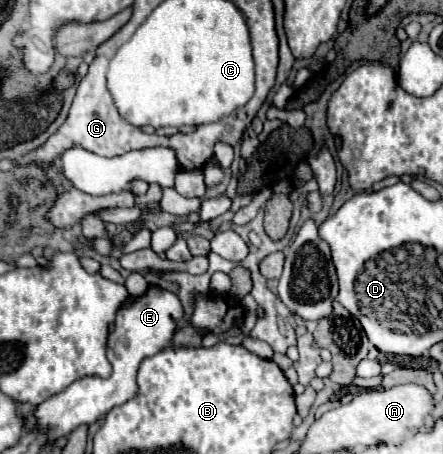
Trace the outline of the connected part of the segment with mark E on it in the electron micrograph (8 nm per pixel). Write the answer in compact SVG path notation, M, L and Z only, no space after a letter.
M149 287L145 295L133 297L129 305L121 305L115 317L115 329L109 333L107 341L107 359L113 363L113 373L107 379L101 377L83 377L69 385L65 391L43 401L37 411L37 425L49 429L49 437L69 435L77 425L95 423L99 417L105 417L113 407L129 401L137 395L137 369L139 363L159 353L171 345L171 339L177 329L177 321L183 317L183 305L179 297L161 287Z

